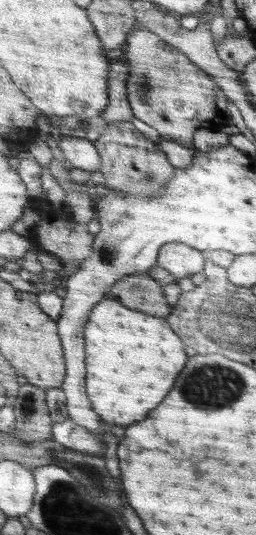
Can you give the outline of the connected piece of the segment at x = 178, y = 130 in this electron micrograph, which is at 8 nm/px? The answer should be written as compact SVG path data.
M142 27L130 34L125 48L122 58L130 63L128 93L132 108L139 119L157 129L163 138L193 148L198 130L218 130L233 124L225 90L214 81L212 74L194 63L178 46Z

